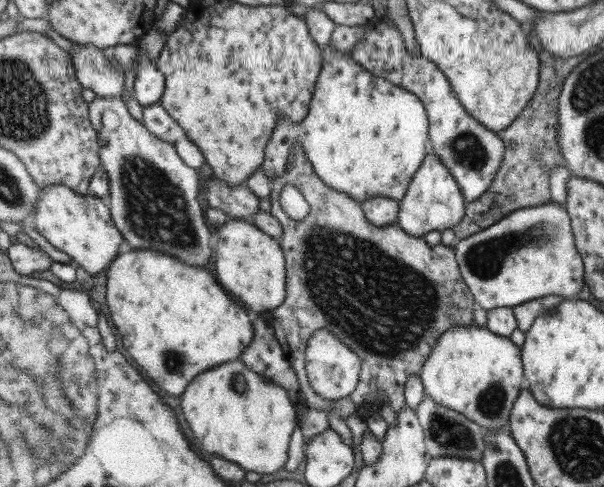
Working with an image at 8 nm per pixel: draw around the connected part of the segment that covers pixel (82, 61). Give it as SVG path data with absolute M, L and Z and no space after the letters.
M75 44L69 54L76 70L75 76L84 88L94 90L99 97L122 96L127 90L124 75L113 61L106 59L104 49L97 45Z

